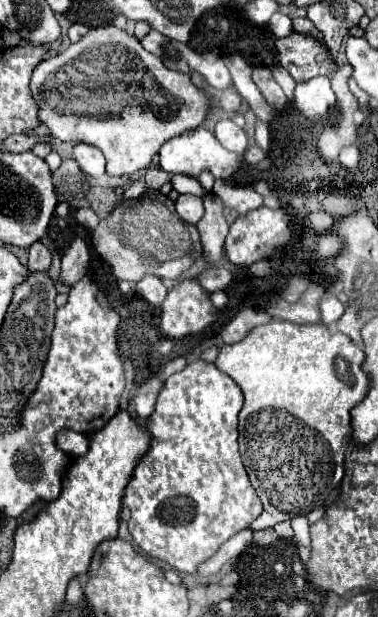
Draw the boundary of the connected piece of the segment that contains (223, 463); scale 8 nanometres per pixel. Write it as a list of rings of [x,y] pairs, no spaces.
[[[193,361],[181,373],[175,373],[165,381],[155,411],[145,423],[151,443],[147,453],[137,461],[123,497],[123,505],[131,511],[129,533],[147,555],[167,563],[179,573],[195,575],[203,561],[215,555],[235,533],[247,529],[261,513],[261,501],[249,483],[239,457],[237,413],[241,403],[241,389],[229,375],[221,373],[213,363]]]

